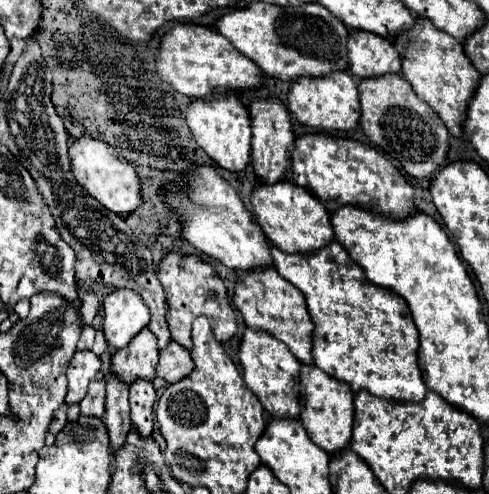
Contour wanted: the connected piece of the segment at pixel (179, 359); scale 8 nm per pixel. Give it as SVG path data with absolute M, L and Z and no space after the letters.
M170 341L168 347L160 351L160 363L156 371L158 371L158 377L166 379L168 383L176 383L188 377L194 371L194 361L190 357L190 351Z

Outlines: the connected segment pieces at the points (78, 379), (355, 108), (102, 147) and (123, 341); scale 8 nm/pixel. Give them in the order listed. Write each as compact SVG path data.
M78 351L74 353L68 365L68 393L66 405L78 405L88 389L88 383L100 369L100 359L92 351Z
M350 73L332 75L332 79L300 79L300 83L292 83L288 93L288 109L298 123L328 135L354 131L362 113L356 81Z
M82 137L70 143L70 159L72 159L72 173L76 181L108 211L112 213L132 213L142 205L140 197L140 177L130 161L126 161L114 147L104 141Z
M116 289L104 299L104 335L108 349L126 347L150 323L150 309L132 289Z

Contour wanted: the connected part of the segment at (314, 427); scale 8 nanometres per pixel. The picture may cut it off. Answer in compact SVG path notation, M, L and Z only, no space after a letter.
M302 365L300 395L302 395L300 421L312 443L322 447L328 455L344 451L352 439L352 419L354 419L354 393L350 391L350 387L326 375L314 365Z

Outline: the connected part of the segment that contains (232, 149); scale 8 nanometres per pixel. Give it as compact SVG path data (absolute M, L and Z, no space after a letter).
M228 95L224 99L214 99L214 101L194 99L188 105L186 123L196 139L196 145L210 159L214 159L222 169L238 173L250 163L250 139L252 139L250 115L248 109L244 109L244 105L234 95Z

